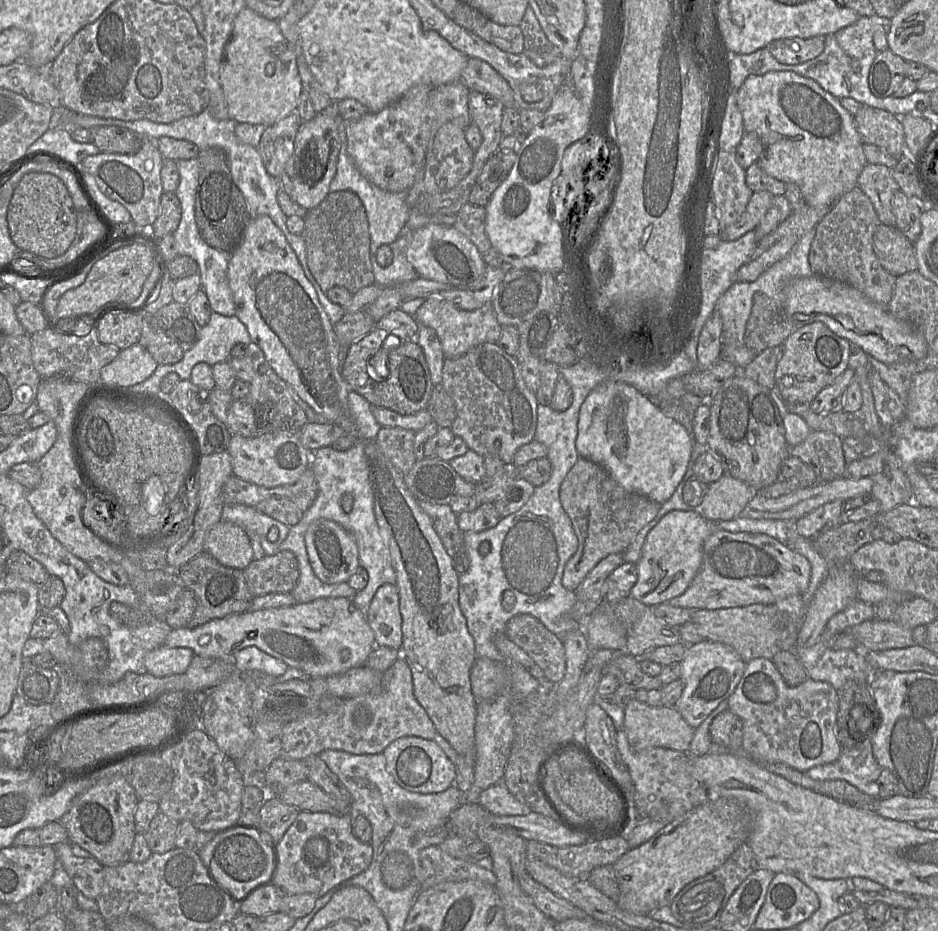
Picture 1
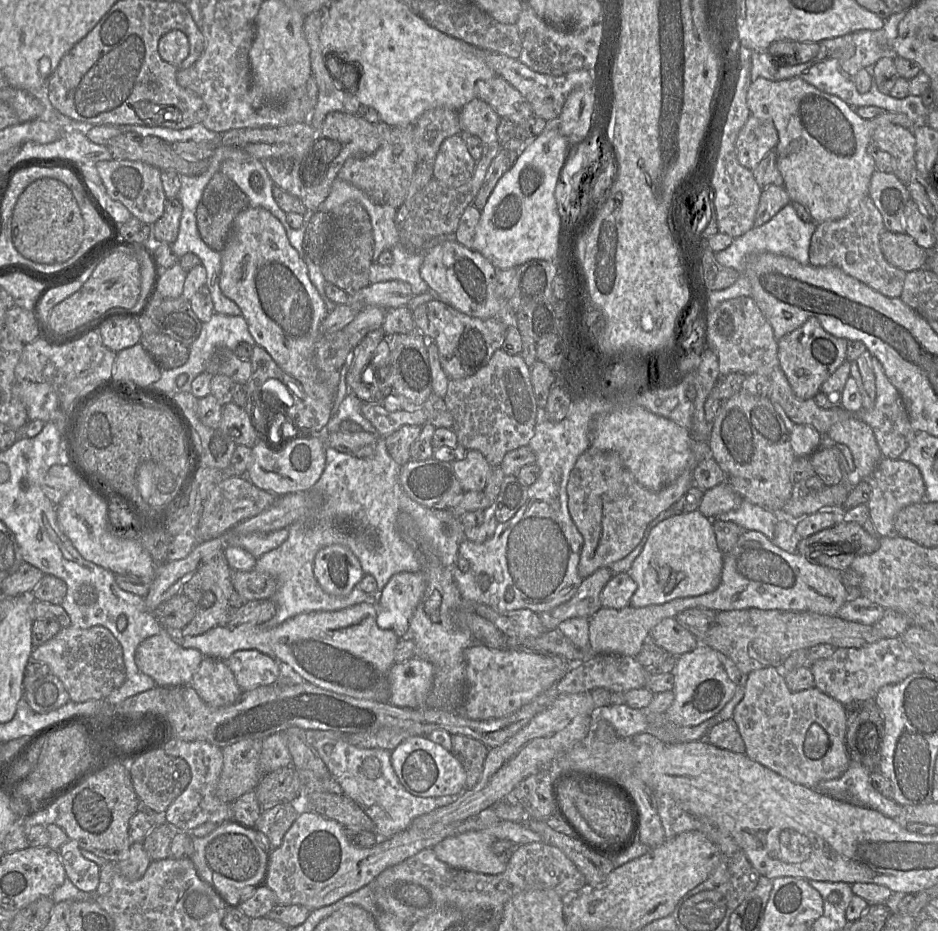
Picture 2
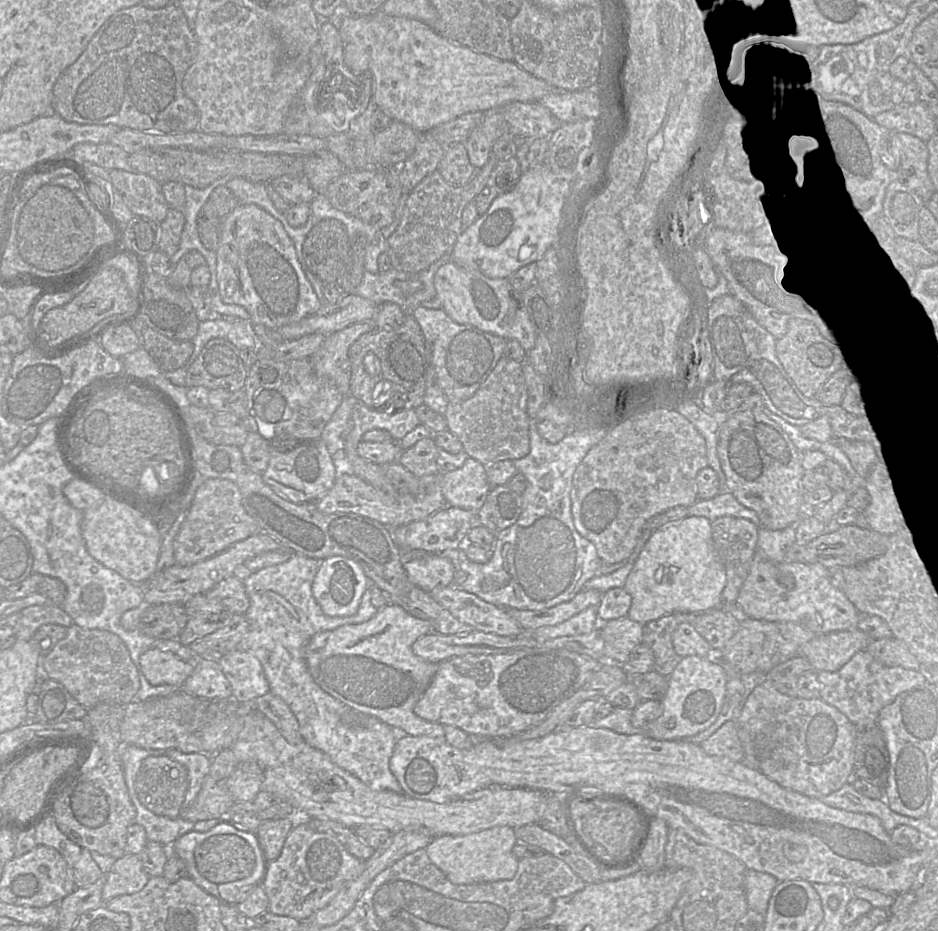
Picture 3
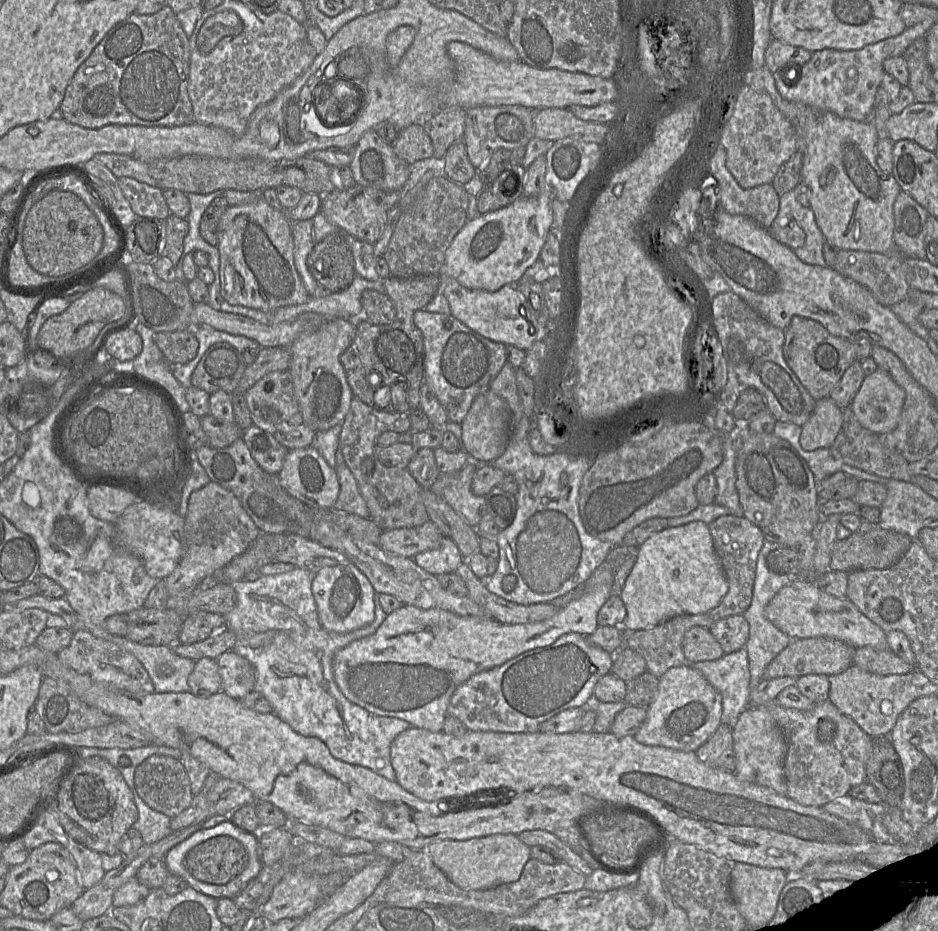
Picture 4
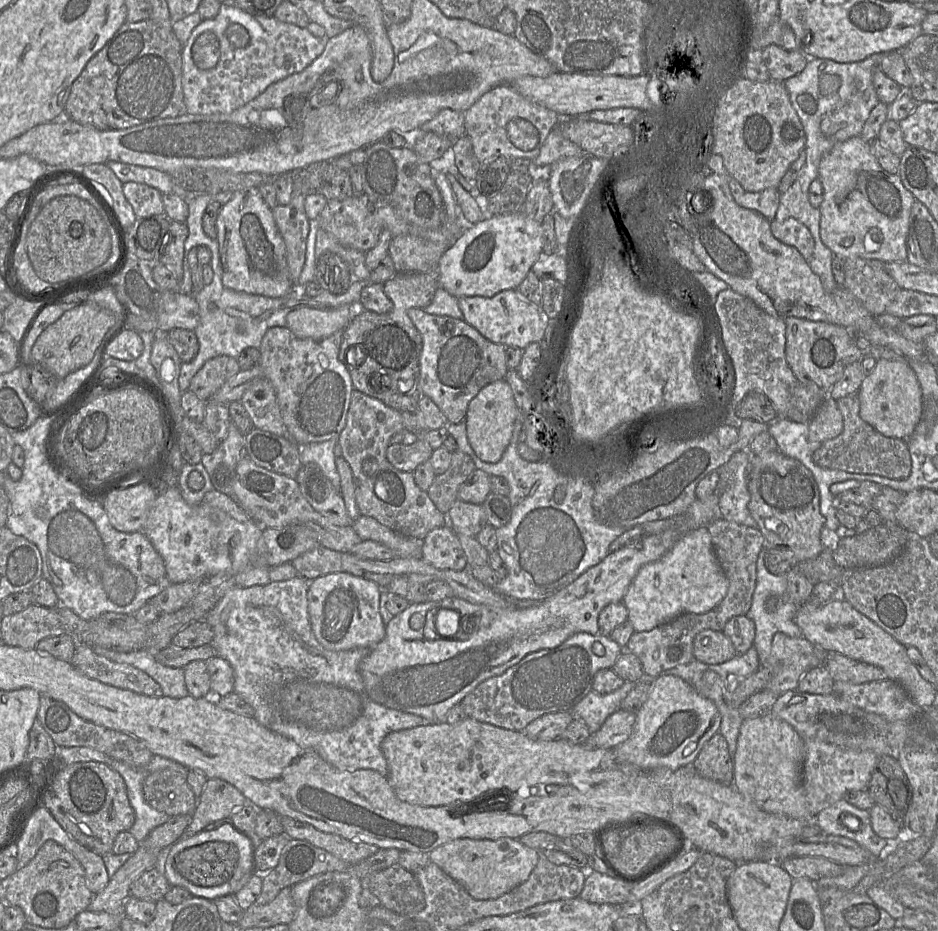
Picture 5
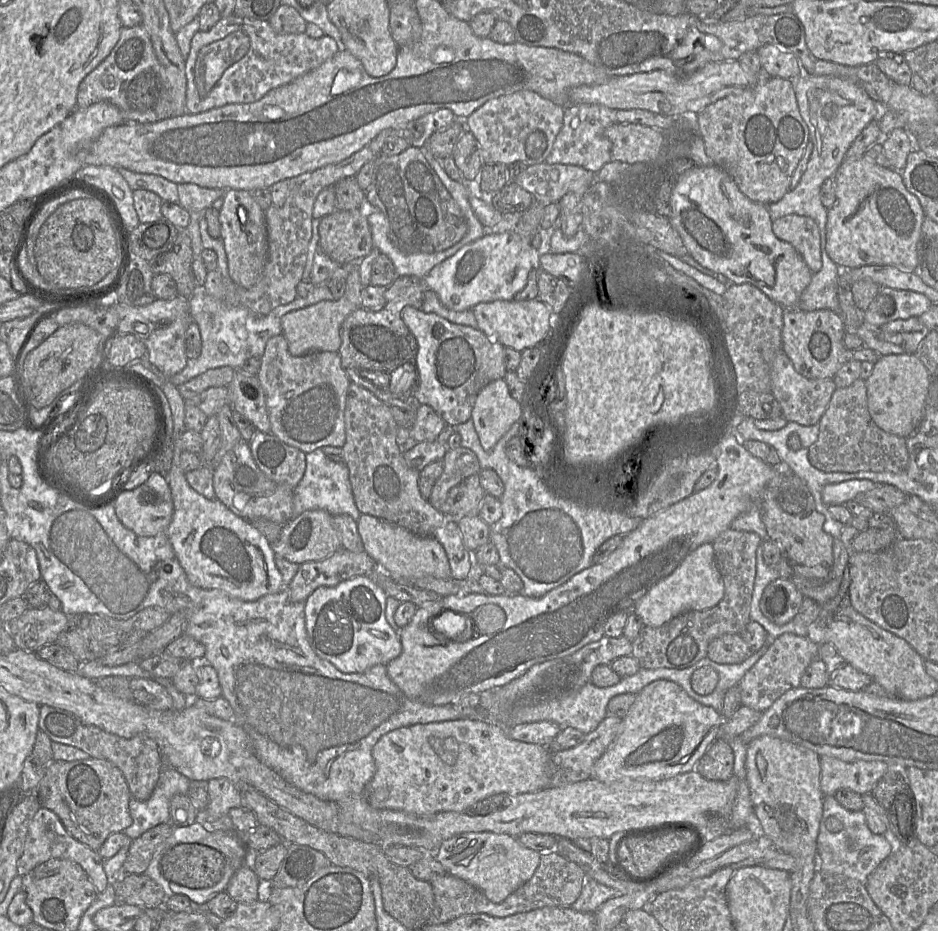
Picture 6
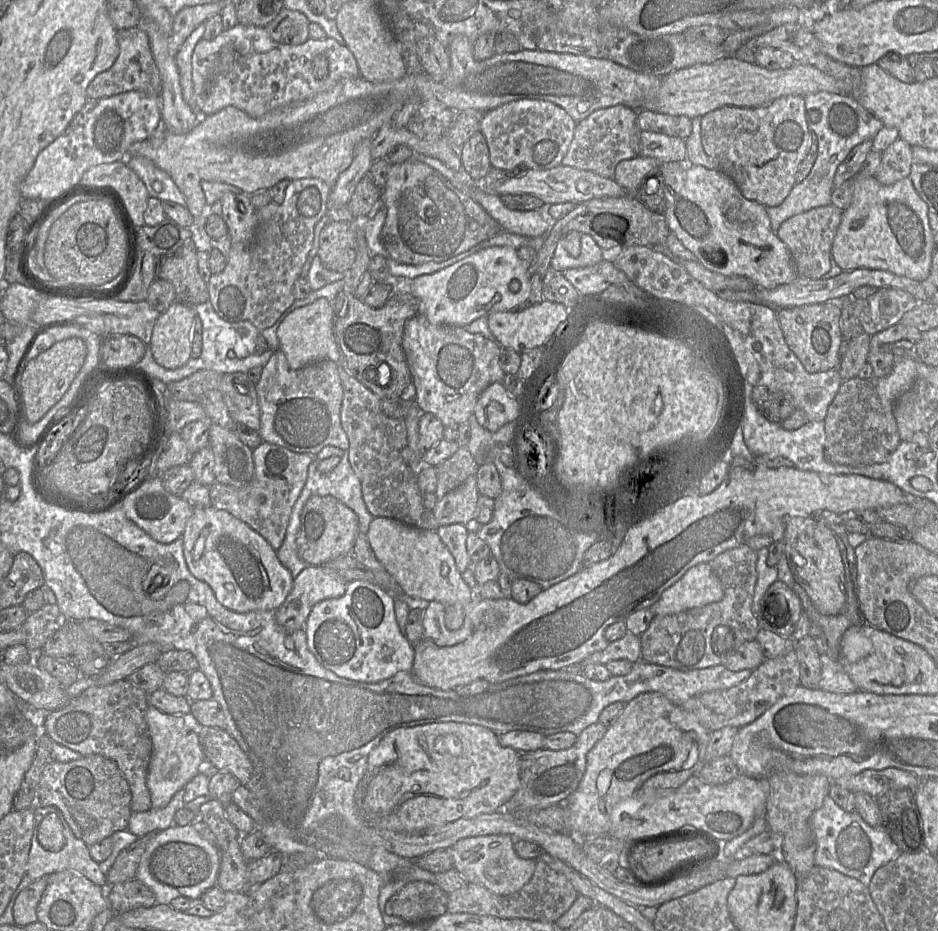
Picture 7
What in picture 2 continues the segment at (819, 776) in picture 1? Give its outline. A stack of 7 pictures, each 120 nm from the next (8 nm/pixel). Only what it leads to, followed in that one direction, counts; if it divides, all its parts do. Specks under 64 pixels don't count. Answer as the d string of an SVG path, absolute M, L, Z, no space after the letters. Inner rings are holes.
M850 761L848 769L841 777L822 781L815 790L839 801L872 808L895 821L903 813L903 806L882 796L873 788L870 771L857 762Z

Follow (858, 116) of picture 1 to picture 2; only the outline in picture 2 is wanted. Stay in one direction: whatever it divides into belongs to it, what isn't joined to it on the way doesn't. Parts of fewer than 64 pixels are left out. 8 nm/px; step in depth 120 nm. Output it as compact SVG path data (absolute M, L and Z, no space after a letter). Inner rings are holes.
M892 123L879 126L873 132L871 143L891 156L893 173L902 183L907 185L917 180L916 140L911 129Z

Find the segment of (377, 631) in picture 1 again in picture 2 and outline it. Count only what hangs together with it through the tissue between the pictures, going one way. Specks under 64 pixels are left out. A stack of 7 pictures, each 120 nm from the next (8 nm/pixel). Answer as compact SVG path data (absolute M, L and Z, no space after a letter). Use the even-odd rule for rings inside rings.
M400 572L393 575L379 594L377 625L407 638L408 626L414 610L422 600L426 581L420 572Z

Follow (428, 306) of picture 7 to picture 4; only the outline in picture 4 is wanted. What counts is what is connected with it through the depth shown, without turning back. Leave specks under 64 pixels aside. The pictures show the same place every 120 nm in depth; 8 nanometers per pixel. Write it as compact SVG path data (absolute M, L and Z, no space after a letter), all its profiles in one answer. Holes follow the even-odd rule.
M522 195L506 207L467 221L447 249L441 273L456 279L459 284L469 289L493 292L504 285L516 286L524 272L539 259L552 222L553 212L549 196L525 197Z

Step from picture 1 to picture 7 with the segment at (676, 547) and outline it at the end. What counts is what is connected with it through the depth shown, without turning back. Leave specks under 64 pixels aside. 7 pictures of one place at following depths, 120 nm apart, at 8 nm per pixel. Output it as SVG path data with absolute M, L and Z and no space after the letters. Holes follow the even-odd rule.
M710 563L690 568L675 584L666 589L650 609L655 616L677 614L718 602L724 591Z

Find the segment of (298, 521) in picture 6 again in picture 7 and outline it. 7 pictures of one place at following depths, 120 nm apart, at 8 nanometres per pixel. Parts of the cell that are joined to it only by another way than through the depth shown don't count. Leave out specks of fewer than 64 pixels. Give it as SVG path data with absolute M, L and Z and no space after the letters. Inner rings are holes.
M312 496L305 503L296 539L298 555L308 565L321 566L326 562L351 555L359 535L359 522L355 512L332 496Z

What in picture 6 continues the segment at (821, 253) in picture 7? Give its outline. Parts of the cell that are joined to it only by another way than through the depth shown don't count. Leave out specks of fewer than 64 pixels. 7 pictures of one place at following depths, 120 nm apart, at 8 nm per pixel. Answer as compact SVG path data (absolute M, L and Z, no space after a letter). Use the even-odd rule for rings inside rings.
M785 215L772 221L772 229L778 239L790 243L799 252L812 273L821 269L820 230L811 217Z

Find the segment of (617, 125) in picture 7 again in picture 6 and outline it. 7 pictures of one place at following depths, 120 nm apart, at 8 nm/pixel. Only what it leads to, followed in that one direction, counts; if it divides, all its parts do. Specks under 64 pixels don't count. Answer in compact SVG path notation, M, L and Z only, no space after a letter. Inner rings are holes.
M568 104L564 111L563 126L545 162L580 166L598 173L606 163L611 161L611 142L605 136L605 129L617 123L615 115L615 109L603 105Z

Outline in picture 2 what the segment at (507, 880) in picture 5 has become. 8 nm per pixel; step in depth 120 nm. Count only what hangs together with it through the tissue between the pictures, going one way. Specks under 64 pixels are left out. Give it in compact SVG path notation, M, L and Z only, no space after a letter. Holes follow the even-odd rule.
M486 829L473 830L445 838L433 850L439 860L453 868L495 875L507 868L507 862L491 850L497 840Z

